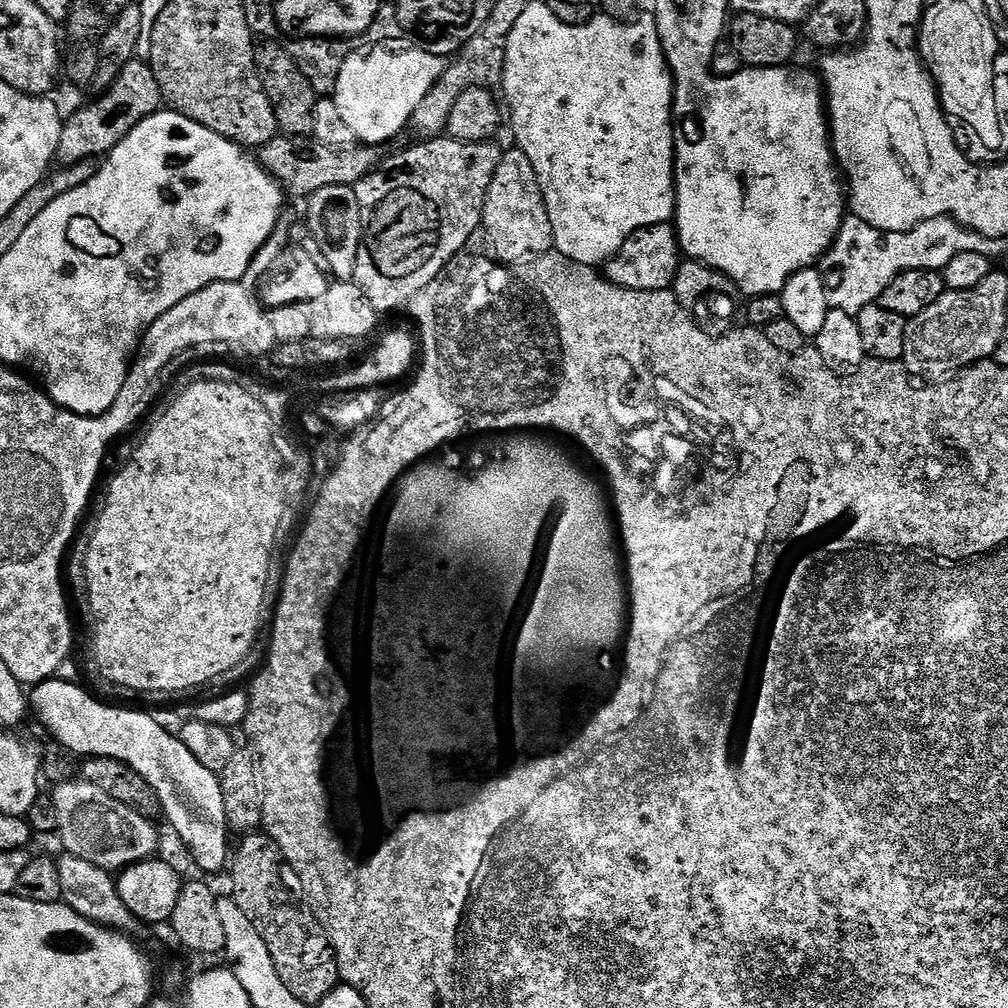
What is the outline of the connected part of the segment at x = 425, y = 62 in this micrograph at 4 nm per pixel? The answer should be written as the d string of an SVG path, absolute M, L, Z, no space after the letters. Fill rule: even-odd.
M378 46L362 47L356 54L350 54L344 67L336 75L334 99L338 111L350 130L354 130L357 141L364 146L381 146L392 140L405 127L412 123L414 110L418 110L426 94L444 75L446 60L427 52L424 48L378 48Z

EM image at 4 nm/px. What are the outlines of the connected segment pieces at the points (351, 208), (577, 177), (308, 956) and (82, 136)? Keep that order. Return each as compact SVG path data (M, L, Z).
M326 186L318 190L307 201L308 228L320 247L323 263L327 271L340 282L348 282L355 277L358 266L358 250L364 243L364 223L362 222L362 206L356 197L355 187Z
M533 2L526 6L522 18L518 18L514 30L510 30L508 39L502 89L504 88L504 96L508 99L508 108L512 111L515 147L522 149L526 158L530 158L530 166L534 166L534 174L538 174L538 186L542 186L542 198L546 202L546 212L550 214L550 226L554 230L552 242L555 251L591 268L607 265L638 230L655 224L667 224L676 214L676 154L672 122L675 80L668 68L668 59L664 56L655 15L639 16L635 17L637 20L634 22L635 20L624 21L607 14L596 14L586 24L567 24L554 18L547 3Z
M248 834L241 840L244 841L240 845L235 845L234 859L230 864L230 873L234 878L231 899L236 900L250 922L254 922L258 934L262 934L262 942L270 946L270 958L274 958L274 966L278 966L278 975L282 977L282 982L286 982L290 994L314 1006L341 983L336 952L328 941L324 925L315 915L288 904L292 896L284 885L285 869L282 867L280 847L267 834Z
M144 58L129 62L126 70L122 70L122 74L110 85L107 92L95 98L97 100L86 105L77 116L64 120L62 138L56 151L56 160L61 165L67 166L83 160L107 157L112 148L118 146L118 142L122 142L122 138L126 138L130 130L134 130L134 126L138 126L138 122L161 111L164 104L164 95L160 93L158 78L154 78L152 65Z

